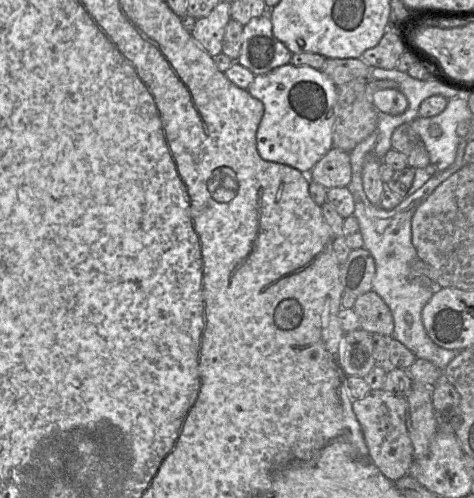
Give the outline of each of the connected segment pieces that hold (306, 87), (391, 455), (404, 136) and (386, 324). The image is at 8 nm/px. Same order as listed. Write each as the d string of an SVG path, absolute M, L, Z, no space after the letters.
M291 63L255 75L248 92L264 105L256 140L259 155L267 161L291 166L309 174L333 147L337 86L321 70Z
M383 389L370 390L364 398L353 401L352 408L361 426L369 454L381 473L393 482L408 475L414 462L414 452L406 425L406 398L396 397Z
M410 123L402 124L395 129L392 134L391 146L406 156L409 167L425 168L430 163L425 144Z
M369 291L356 298L354 307L358 315L360 329L370 334L392 337L394 319L385 301L374 291Z

